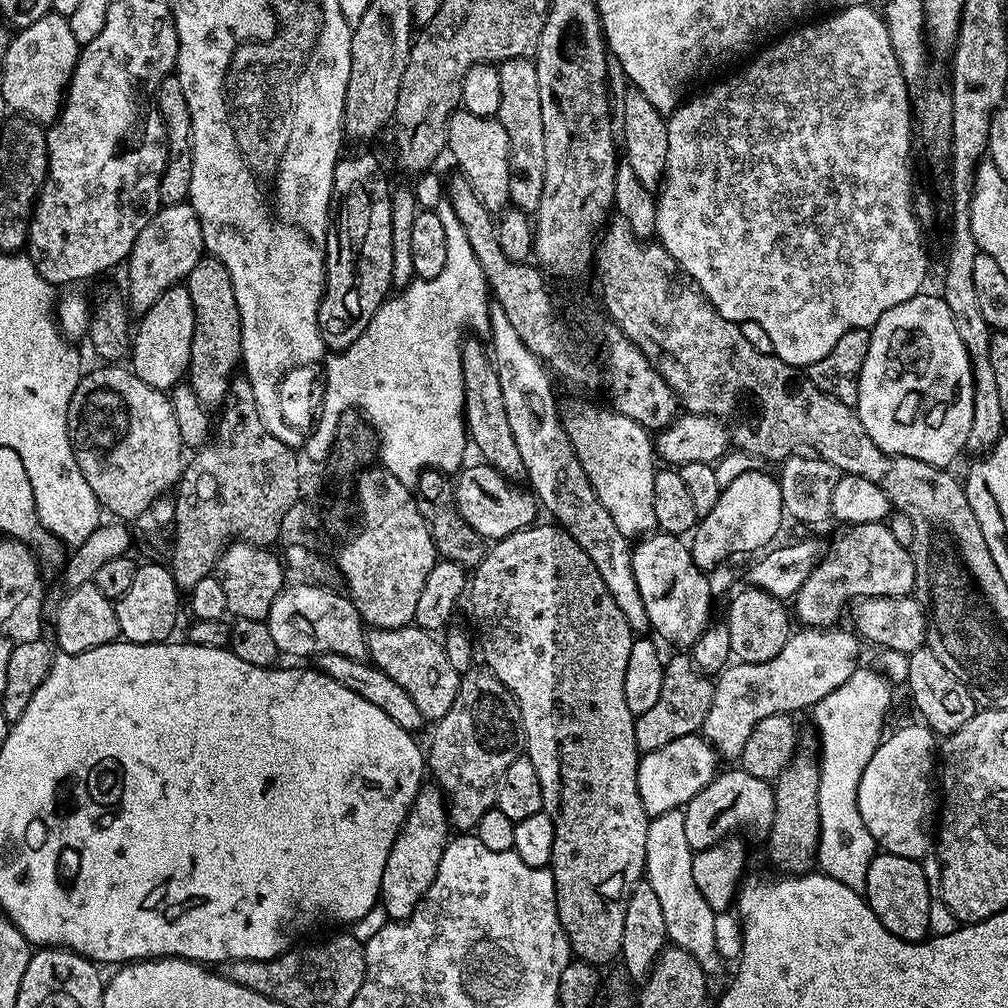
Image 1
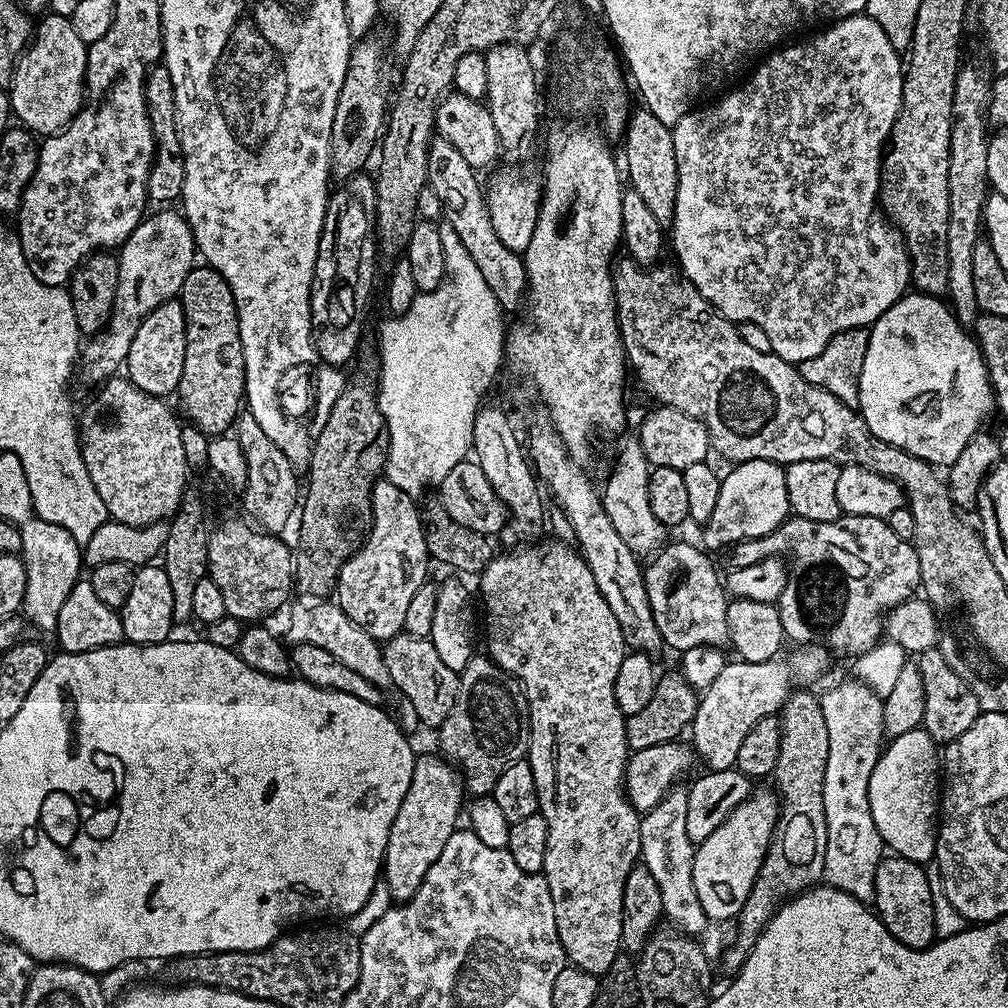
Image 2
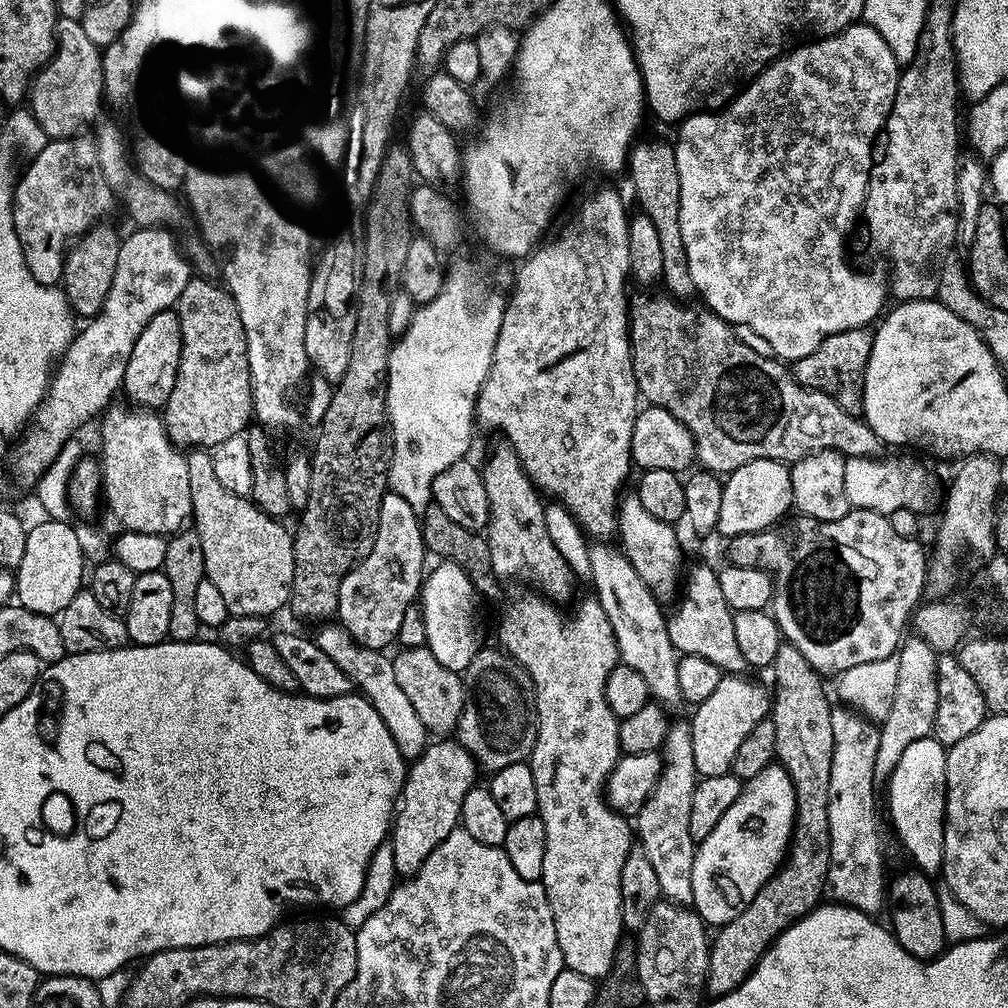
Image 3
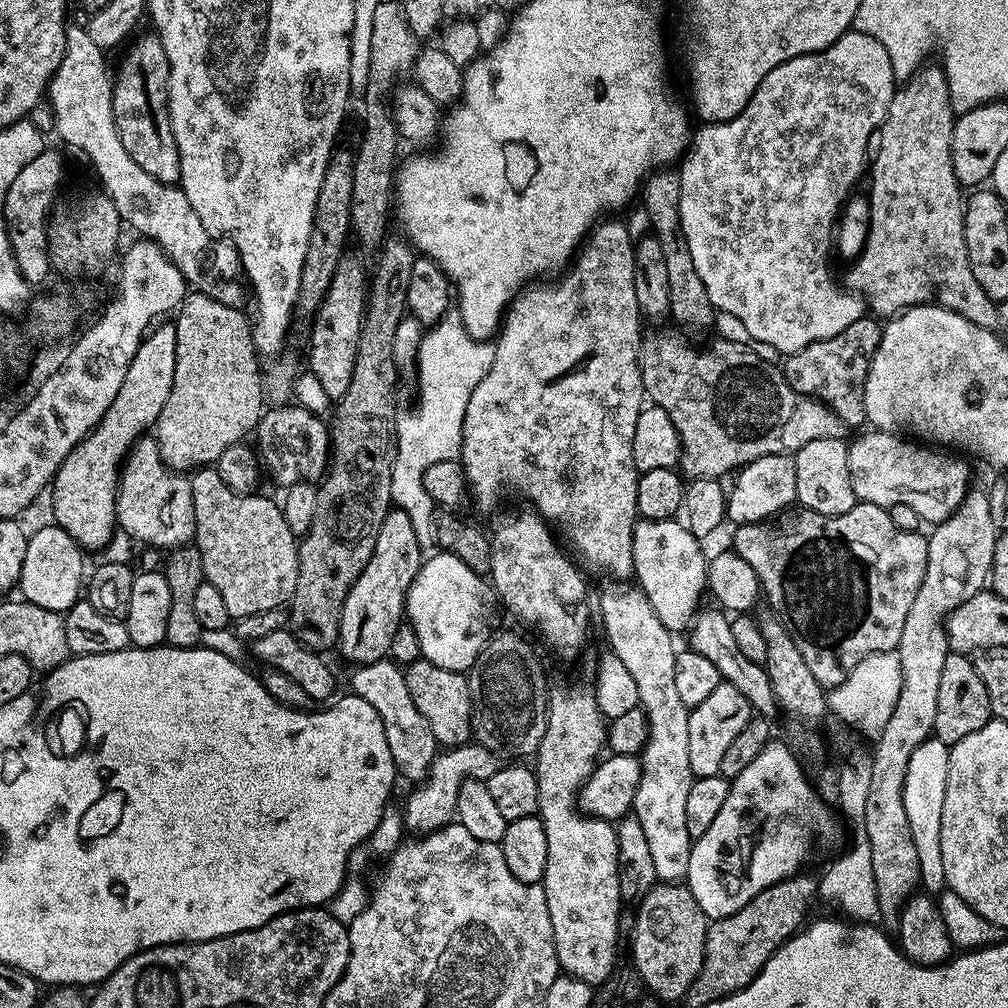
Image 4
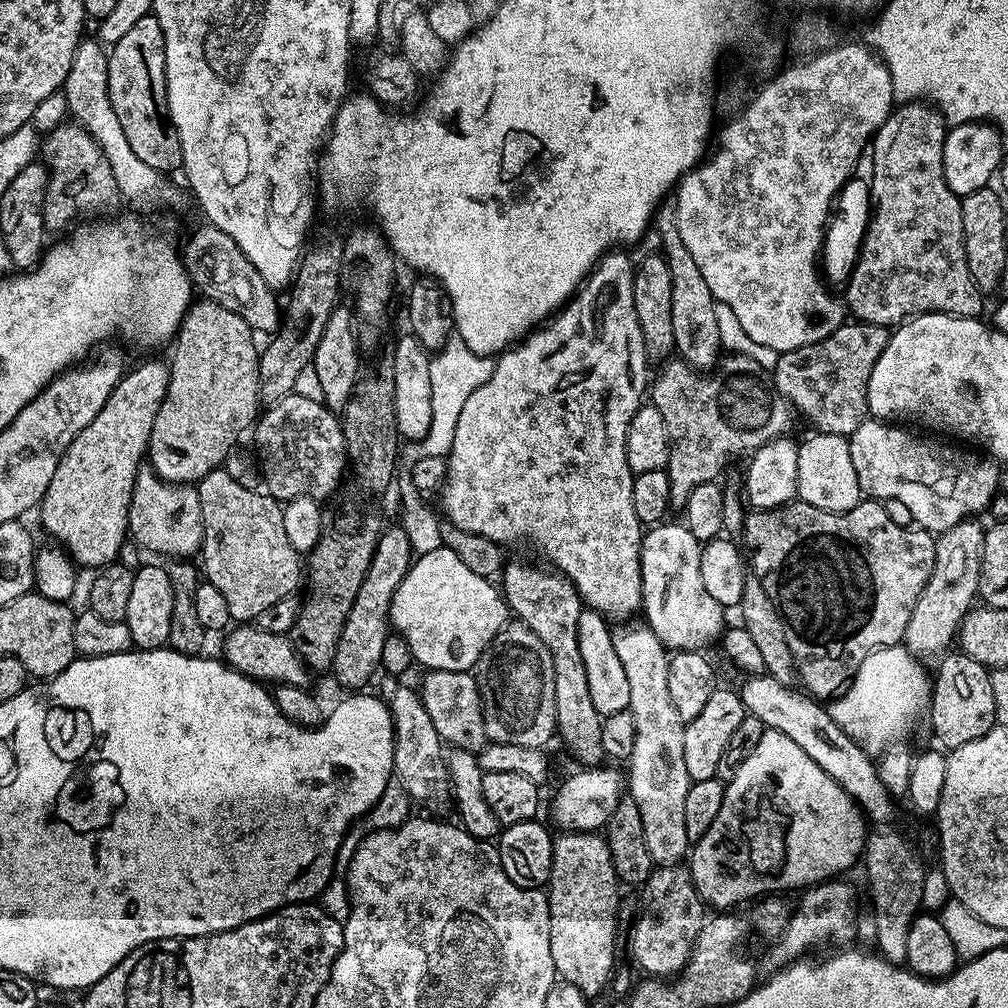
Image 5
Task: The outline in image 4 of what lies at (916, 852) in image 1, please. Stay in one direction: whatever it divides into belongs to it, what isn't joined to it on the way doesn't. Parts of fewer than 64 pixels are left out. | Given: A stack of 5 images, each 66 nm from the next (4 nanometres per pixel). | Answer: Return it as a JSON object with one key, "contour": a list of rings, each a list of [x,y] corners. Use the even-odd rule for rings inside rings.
{"contour":[[[935,736],[918,746],[910,756],[903,784],[903,806],[910,824],[911,837],[917,849],[920,883],[925,893],[936,896],[945,889],[945,871],[941,850],[941,818],[946,796],[946,775],[949,770],[949,745]]]}

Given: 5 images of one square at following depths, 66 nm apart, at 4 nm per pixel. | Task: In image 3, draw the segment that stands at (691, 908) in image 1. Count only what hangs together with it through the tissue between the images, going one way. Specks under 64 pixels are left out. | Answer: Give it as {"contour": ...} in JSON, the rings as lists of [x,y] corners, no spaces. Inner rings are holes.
{"contour":[[[669,723],[662,749],[660,777],[650,794],[650,798],[646,798],[642,810],[634,817],[634,832],[638,837],[639,847],[644,849],[646,858],[650,858],[650,863],[654,866],[661,897],[665,901],[683,906],[692,903],[692,875],[694,874],[694,858],[696,857],[697,845],[697,841],[690,838],[690,802],[694,798],[694,790],[698,779],[698,773],[694,766],[694,742],[690,742],[691,733],[691,723]]]}

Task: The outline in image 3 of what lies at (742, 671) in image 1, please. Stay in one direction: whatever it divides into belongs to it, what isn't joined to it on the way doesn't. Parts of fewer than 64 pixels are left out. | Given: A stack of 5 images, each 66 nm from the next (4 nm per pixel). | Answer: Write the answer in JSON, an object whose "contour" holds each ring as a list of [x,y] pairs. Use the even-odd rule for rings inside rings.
{"contour":[[[740,674],[721,675],[718,690],[706,698],[706,702],[695,705],[696,712],[690,717],[694,742],[694,766],[701,777],[726,776],[732,771],[734,753],[746,734],[758,726],[758,722],[769,719],[772,697],[769,689],[764,689],[756,680],[744,680]]]}

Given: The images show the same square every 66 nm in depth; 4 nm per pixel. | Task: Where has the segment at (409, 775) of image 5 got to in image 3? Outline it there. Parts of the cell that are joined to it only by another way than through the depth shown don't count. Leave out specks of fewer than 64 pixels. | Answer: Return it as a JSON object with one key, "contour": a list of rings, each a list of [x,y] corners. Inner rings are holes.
{"contour":[[[328,622],[321,628],[324,629],[318,634],[315,633],[314,636],[316,645],[334,661],[334,666],[338,666],[345,672],[346,678],[350,678],[353,689],[370,701],[374,710],[378,710],[378,718],[382,718],[386,730],[390,730],[390,736],[394,738],[394,744],[398,746],[405,761],[416,760],[428,747],[430,733],[426,730],[426,726],[422,726],[422,718],[418,718],[418,713],[408,701],[402,686],[398,686],[392,656],[374,648],[362,646],[345,628],[340,627],[339,623]]]}

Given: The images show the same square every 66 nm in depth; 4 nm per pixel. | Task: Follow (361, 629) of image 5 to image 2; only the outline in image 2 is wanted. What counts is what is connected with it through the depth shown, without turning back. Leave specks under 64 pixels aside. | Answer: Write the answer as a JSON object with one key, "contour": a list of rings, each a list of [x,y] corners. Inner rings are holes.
{"contour":[[[377,480],[372,488],[372,531],[364,545],[344,563],[336,579],[334,592],[340,595],[340,609],[375,640],[393,640],[404,632],[406,609],[429,579],[428,564],[424,522],[417,501],[398,490],[394,482]]]}

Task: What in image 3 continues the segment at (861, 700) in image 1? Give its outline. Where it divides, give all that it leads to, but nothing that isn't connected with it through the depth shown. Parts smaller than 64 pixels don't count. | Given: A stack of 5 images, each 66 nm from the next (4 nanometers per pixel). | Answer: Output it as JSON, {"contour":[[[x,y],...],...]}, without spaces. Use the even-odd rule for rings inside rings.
{"contour":[[[846,706],[833,707],[830,722],[834,737],[827,810],[831,850],[824,893],[833,903],[849,905],[859,912],[876,916],[883,904],[885,907],[888,896],[882,844],[876,826],[876,785],[873,782],[880,729],[873,721]]]}

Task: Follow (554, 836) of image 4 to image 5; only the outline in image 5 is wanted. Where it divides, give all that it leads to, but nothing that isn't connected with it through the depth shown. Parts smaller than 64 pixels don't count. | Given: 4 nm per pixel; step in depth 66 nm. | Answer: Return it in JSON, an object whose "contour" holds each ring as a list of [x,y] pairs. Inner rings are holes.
{"contour":[[[564,830],[553,839],[554,858],[552,859],[552,879],[546,888],[546,895],[548,897],[548,909],[550,910],[550,955],[554,958],[554,966],[556,967],[556,974],[559,979],[570,982],[570,986],[578,986],[578,990],[582,990],[582,994],[589,998],[595,998],[600,991],[608,984],[608,979],[612,976],[612,967],[616,964],[618,953],[616,951],[616,937],[618,929],[616,929],[616,907],[620,904],[620,892],[618,881],[616,878],[616,871],[614,870],[614,862],[610,854],[610,846],[607,839],[603,835],[596,832],[572,832]]]}

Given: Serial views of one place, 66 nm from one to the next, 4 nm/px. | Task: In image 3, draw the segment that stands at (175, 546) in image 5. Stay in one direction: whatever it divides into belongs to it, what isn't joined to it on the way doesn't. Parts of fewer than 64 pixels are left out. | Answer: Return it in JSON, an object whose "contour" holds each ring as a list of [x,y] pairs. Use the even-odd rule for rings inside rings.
{"contour":[[[116,402],[103,413],[100,424],[100,483],[102,500],[112,511],[121,529],[142,534],[158,534],[169,537],[189,523],[192,514],[190,473],[186,471],[188,457],[172,443],[163,419],[155,411],[141,410],[127,403]]]}

